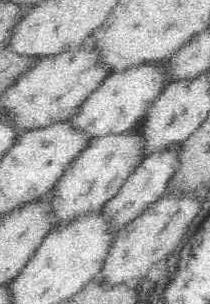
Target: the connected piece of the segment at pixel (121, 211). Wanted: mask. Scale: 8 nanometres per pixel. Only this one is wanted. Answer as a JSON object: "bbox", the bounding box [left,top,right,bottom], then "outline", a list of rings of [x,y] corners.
{"bbox":[100,144,178,232],"outline":[[[178,144],[161,154],[149,154],[135,167],[135,170],[122,182],[121,188],[100,208],[101,217],[106,220],[106,226],[113,232],[122,230],[133,219],[139,219],[144,210],[159,199],[166,190],[166,182],[176,165]]]}

